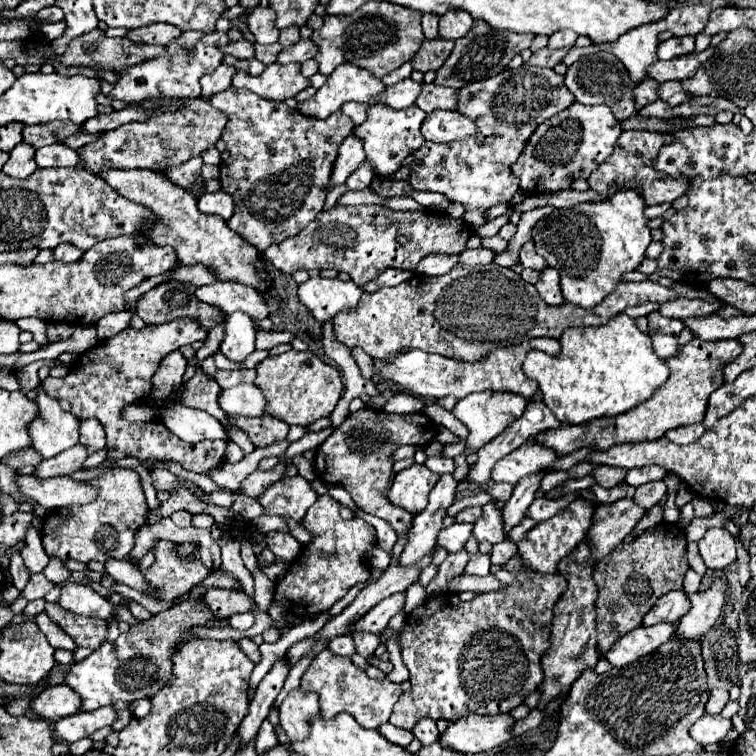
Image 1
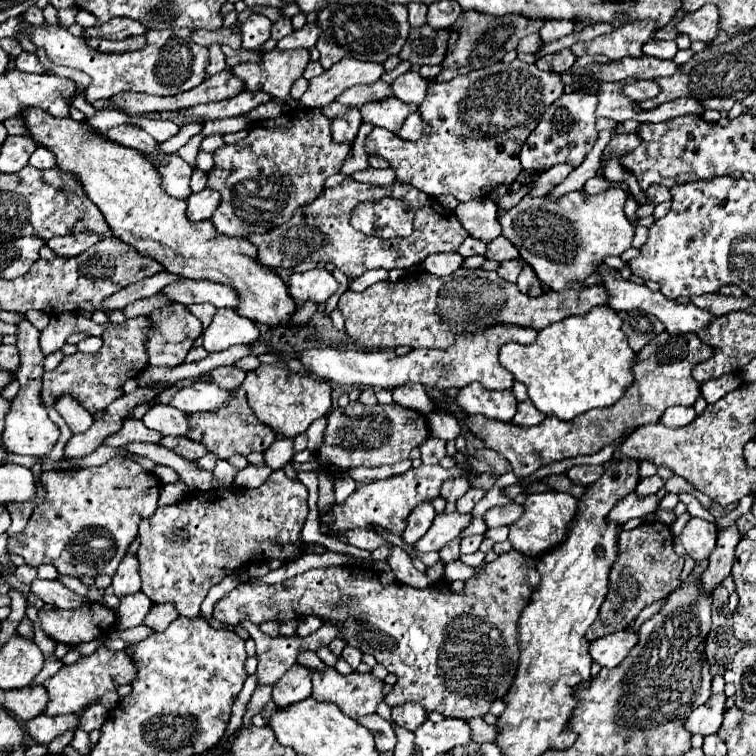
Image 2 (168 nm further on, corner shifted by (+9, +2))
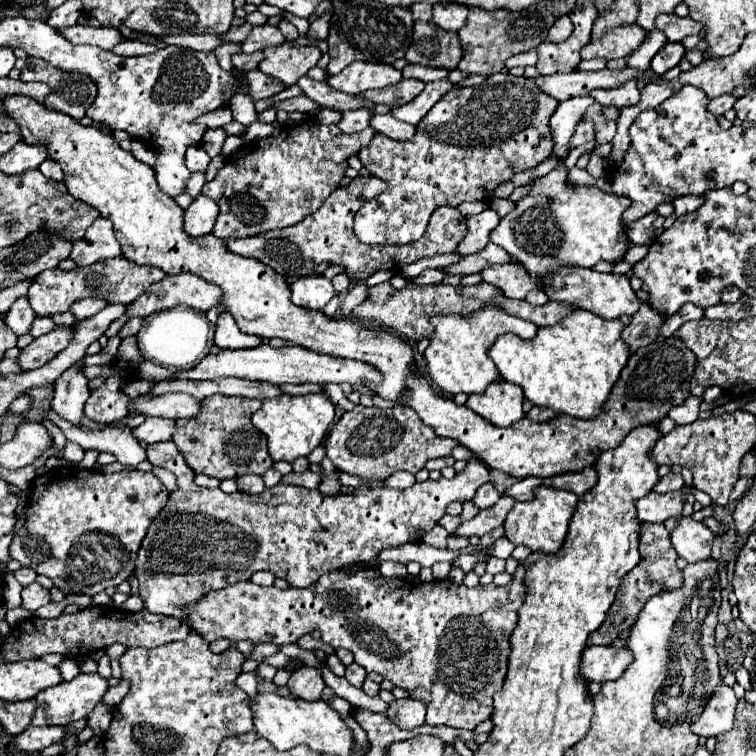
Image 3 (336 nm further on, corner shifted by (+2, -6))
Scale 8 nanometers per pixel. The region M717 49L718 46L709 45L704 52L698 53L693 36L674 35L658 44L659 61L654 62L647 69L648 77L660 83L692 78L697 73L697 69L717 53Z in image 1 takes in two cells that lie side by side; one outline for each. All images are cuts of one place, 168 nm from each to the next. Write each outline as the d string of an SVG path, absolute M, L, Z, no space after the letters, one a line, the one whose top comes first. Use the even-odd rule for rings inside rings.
M693 36L674 37L660 42L657 49L657 57L660 60L669 61L677 56L689 55L696 52L695 38Z
M709 45L704 52L696 51L689 55L677 56L669 61L659 59L647 69L648 77L660 83L692 78L697 73L697 69L714 56L714 53L717 53L717 49L718 46Z

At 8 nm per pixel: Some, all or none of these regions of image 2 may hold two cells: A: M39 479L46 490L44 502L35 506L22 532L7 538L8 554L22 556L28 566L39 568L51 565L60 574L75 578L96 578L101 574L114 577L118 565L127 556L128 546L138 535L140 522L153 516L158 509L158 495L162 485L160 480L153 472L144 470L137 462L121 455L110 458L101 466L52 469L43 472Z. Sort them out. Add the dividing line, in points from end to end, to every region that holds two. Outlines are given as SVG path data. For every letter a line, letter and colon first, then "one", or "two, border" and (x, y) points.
A: one

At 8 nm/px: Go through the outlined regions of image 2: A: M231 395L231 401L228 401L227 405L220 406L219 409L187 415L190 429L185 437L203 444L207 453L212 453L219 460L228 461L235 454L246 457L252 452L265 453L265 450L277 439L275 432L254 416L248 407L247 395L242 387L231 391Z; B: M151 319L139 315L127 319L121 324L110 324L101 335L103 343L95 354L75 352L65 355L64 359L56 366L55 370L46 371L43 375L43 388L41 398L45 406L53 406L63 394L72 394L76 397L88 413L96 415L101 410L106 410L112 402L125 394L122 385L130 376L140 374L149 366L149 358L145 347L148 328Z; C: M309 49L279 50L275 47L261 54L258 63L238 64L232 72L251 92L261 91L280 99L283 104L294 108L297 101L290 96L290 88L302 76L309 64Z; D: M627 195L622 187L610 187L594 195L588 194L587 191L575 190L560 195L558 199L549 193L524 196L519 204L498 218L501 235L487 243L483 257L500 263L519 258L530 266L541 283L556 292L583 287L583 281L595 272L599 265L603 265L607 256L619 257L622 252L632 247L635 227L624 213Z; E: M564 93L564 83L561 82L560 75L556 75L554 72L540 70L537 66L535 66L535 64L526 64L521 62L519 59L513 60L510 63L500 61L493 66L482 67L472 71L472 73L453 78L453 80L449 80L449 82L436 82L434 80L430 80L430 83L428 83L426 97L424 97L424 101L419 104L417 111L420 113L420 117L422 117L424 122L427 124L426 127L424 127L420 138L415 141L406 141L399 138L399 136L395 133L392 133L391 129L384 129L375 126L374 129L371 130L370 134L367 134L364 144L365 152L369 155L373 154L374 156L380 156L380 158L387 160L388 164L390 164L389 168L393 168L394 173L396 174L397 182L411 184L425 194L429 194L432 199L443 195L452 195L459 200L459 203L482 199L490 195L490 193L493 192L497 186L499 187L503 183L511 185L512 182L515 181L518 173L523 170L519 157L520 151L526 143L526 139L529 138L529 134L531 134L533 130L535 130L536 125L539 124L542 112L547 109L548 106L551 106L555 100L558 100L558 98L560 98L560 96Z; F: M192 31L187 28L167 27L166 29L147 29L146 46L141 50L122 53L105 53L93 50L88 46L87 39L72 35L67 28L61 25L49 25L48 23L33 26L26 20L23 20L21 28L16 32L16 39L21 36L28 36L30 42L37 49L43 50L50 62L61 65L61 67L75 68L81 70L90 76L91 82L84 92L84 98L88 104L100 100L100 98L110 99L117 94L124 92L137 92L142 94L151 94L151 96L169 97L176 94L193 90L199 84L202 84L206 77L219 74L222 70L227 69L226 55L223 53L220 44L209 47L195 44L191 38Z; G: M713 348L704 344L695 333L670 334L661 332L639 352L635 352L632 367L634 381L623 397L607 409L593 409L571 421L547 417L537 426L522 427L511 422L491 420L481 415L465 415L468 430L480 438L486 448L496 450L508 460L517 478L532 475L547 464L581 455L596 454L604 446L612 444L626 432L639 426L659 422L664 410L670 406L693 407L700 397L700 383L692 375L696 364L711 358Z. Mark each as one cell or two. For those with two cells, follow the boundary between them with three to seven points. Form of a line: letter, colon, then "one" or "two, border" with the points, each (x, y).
A: one
B: one
C: one
D: two, border (501, 236), (504, 236), (514, 246), (519, 257)
E: one
F: two, border (209, 47), (208, 62), (204, 70), (207, 76)
G: one

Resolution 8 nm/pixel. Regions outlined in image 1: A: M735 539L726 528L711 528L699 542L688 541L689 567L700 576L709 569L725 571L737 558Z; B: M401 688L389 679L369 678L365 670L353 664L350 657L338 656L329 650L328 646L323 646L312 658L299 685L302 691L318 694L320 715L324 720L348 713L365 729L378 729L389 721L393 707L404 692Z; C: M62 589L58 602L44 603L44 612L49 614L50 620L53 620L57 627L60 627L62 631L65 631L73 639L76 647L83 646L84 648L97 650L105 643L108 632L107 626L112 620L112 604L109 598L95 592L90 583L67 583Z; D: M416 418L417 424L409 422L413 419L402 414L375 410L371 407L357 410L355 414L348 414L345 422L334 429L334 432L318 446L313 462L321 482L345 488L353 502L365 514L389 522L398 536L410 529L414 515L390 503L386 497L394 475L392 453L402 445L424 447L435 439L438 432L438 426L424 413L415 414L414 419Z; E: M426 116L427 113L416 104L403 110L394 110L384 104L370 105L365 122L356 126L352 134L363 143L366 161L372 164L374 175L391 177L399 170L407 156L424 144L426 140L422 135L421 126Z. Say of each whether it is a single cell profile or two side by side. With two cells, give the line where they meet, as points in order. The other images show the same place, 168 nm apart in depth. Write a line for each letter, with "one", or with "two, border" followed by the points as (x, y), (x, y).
A: two, border (698, 542), (697, 546), (700, 557), (707, 568)
B: one
C: two, border (58, 601), (62, 607), (70, 611), (79, 615), (103, 619), (107, 623)
D: one
E: one

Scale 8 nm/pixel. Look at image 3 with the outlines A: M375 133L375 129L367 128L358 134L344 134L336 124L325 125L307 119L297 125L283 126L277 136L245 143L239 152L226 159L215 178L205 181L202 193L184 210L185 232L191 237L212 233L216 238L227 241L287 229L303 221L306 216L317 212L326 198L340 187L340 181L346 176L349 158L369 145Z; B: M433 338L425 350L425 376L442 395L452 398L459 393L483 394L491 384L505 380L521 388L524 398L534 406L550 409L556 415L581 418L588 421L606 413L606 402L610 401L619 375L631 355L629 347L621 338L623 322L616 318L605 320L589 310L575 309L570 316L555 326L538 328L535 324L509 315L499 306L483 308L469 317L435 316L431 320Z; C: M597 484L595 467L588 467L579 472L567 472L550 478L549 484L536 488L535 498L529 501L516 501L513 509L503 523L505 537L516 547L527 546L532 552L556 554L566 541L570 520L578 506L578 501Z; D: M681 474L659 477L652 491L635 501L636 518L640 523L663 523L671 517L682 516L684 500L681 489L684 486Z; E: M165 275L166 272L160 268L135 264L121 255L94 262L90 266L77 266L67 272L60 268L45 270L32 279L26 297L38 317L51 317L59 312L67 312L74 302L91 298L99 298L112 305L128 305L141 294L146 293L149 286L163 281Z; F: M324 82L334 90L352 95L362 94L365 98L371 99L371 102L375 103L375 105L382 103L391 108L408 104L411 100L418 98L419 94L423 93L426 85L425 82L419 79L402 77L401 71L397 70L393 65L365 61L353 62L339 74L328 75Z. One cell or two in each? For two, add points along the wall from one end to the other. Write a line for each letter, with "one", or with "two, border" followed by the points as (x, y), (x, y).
A: two, border (202, 193), (210, 197), (218, 205), (219, 211), (215, 218), (212, 232)
B: two, border (538, 328), (529, 339), (504, 333), (490, 346), (487, 355), (502, 379)
C: two, border (549, 484), (559, 489), (571, 491), (579, 497)
D: two, border (651, 491), (657, 493), (672, 490), (680, 491)
E: one
F: two, border (402, 79), (384, 87), (365, 90), (361, 93)

